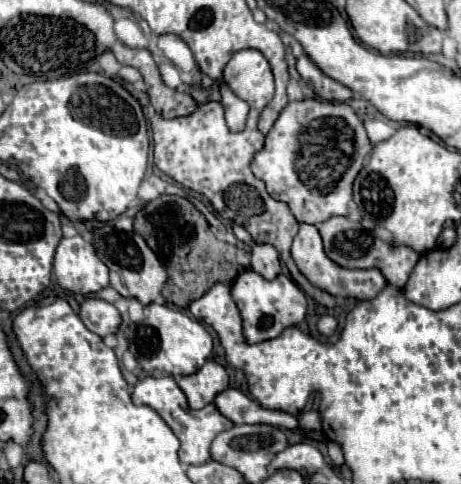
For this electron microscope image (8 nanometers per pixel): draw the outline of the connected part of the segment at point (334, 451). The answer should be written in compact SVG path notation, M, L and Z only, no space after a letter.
M329 441L329 443L327 443L327 448L328 455L332 460L333 465L336 467L342 466L344 464L344 456L340 445L332 441Z

